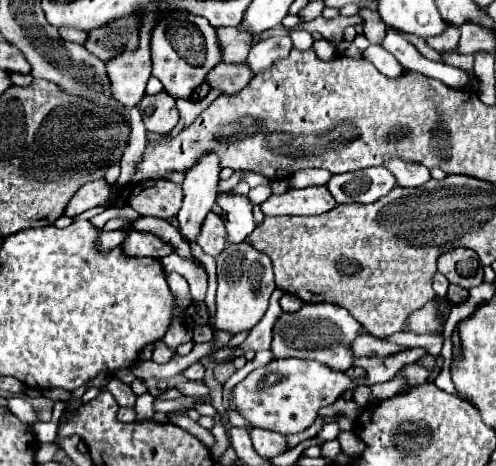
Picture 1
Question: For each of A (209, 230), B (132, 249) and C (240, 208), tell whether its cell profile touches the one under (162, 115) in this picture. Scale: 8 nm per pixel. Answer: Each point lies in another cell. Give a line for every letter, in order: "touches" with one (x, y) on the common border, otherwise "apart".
A: apart
B: apart
C: apart

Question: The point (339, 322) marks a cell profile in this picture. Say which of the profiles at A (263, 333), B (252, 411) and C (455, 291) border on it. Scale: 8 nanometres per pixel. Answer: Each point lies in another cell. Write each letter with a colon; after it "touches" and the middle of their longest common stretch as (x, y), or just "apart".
A: touches (273, 329)
B: touches (312, 359)
C: apart

